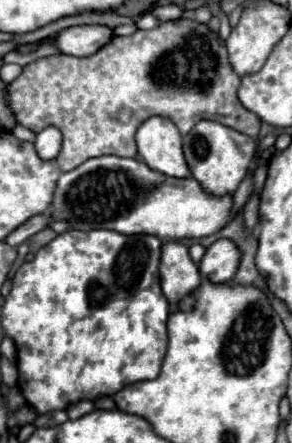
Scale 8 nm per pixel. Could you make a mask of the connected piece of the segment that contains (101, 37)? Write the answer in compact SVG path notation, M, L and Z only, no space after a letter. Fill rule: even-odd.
M79 25L59 31L57 35L49 37L49 43L55 45L61 53L73 55L73 57L87 57L93 55L97 49L101 49L109 39L113 37L113 31L103 25Z

